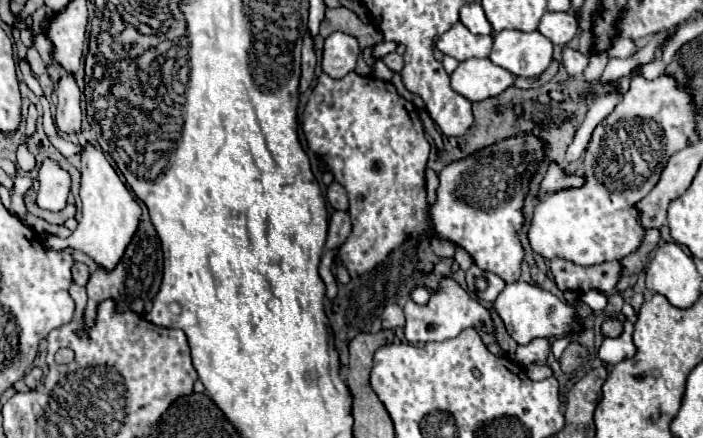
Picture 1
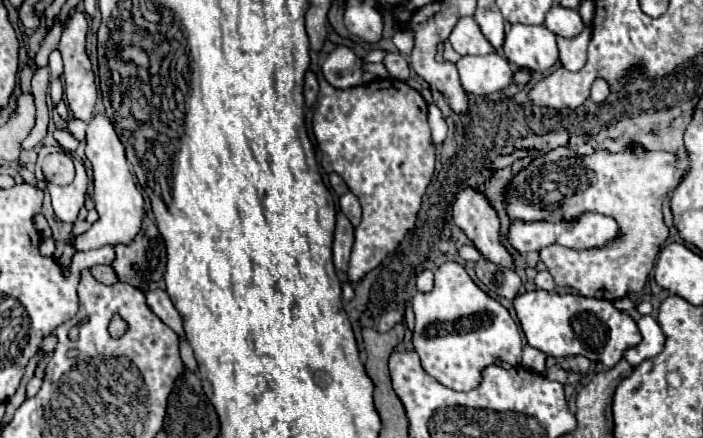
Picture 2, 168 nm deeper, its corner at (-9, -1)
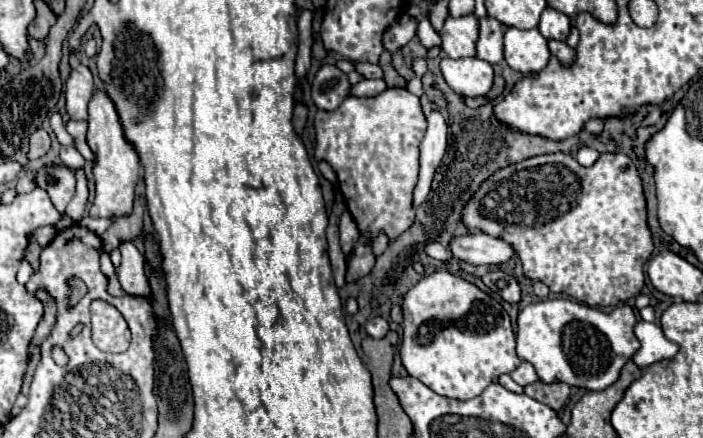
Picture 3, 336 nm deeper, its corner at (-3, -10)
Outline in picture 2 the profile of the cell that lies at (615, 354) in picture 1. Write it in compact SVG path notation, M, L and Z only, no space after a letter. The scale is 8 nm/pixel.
M643 315L637 325L639 325L639 331L643 335L643 341L635 349L627 349L627 353L625 353L625 359L635 367L641 361L659 355L663 345L665 345L665 333L661 331L659 323L651 315Z

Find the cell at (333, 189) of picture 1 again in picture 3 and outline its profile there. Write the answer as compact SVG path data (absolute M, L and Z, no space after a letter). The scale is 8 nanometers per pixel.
M347 210L341 214L339 232L341 232L341 250L343 250L343 254L347 256L347 254L353 250L355 242L359 240L359 230L357 230L357 224L355 224L353 216L351 216Z

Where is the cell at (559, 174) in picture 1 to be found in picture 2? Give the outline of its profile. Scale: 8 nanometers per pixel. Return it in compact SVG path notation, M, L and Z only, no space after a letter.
M557 147L533 159L509 181L507 215L511 219L531 221L575 221L585 213L609 215L619 225L619 237L605 247L575 251L563 245L549 245L539 251L541 261L559 287L569 287L583 297L623 299L627 293L639 293L653 269L653 261L669 237L669 229L661 213L661 197L671 193L681 181L675 157L655 151L595 151L589 157L569 147Z

